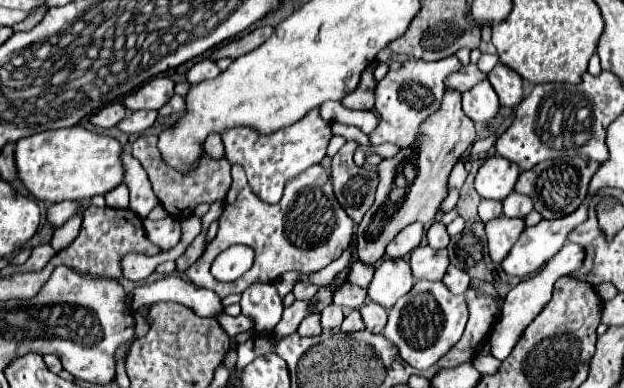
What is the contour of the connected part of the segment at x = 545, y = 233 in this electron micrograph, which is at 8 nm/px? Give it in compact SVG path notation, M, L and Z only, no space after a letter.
M589 198L577 208L577 212L569 214L569 216L563 216L563 218L557 218L557 220L541 220L539 224L531 226L531 228L525 228L519 236L519 240L515 242L515 246L511 248L511 252L505 256L505 260L501 262L501 268L511 274L511 276L529 276L529 274L535 274L545 262L549 262L559 250L561 246L565 244L567 240L567 234L571 232L571 228L579 226L581 222L585 222L585 216L587 216L587 202Z

